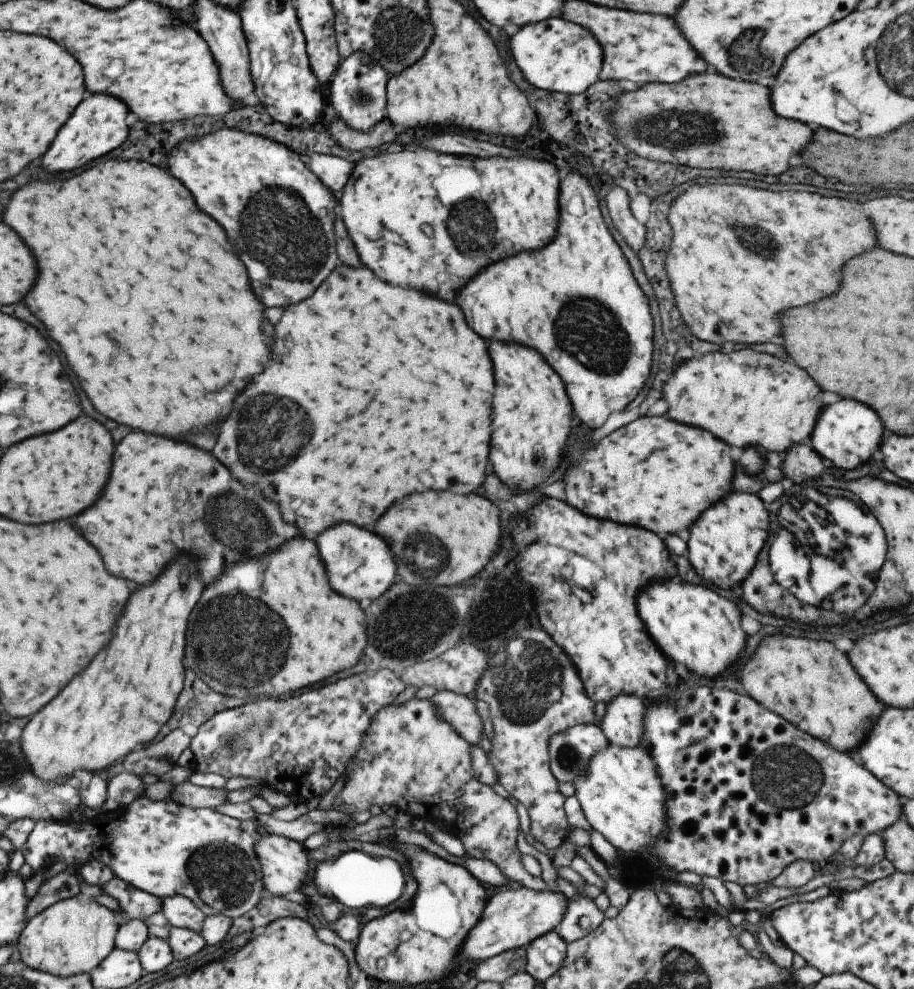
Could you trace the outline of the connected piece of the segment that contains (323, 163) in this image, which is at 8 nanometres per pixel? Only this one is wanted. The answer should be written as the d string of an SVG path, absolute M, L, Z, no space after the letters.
M322 152L307 154L302 158L307 168L336 195L351 176L355 166L351 161L333 155L324 155Z

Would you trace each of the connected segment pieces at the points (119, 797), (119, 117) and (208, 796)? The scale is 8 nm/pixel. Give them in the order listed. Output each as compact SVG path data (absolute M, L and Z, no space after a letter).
M120 772L109 779L106 784L105 801L99 810L91 810L79 805L79 810L89 820L103 812L117 810L127 806L133 800L144 794L145 785L141 778L131 772Z
M93 94L73 110L69 120L59 128L49 150L43 154L43 166L49 172L63 172L78 168L91 159L98 158L116 148L126 137L129 128L124 125L128 110L121 99Z
M183 781L173 786L168 799L173 800L175 804L195 810L217 808L219 804L225 803L225 794L227 794L227 791L223 787L215 790L215 788L199 787L191 784L191 782Z

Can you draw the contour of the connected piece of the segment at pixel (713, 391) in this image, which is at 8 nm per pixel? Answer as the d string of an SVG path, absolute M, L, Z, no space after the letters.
M733 350L733 352L709 352L699 360L689 360L677 366L661 388L661 396L667 402L667 416L675 422L689 424L711 432L715 438L737 448L759 448L759 451L787 452L793 444L805 442L807 434L819 416L819 404L815 402L817 386L815 382L795 364L779 362L773 356L765 356L755 350Z

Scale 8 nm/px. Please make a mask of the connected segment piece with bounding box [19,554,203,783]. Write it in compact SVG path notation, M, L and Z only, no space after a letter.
M179 554L151 584L139 586L117 616L115 634L109 644L77 674L69 684L41 708L21 732L21 754L31 772L46 783L71 776L74 771L103 770L117 756L125 756L135 746L152 742L173 710L183 684L183 636L187 616L201 596L203 585L197 578L195 563L187 554Z

